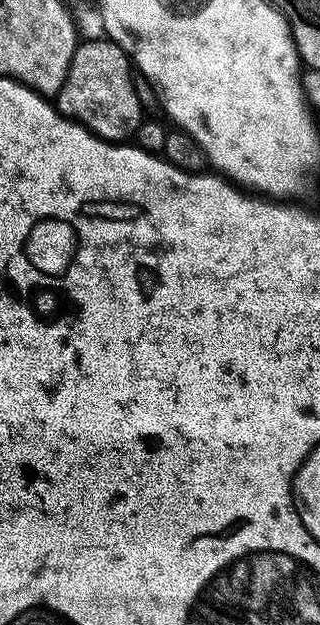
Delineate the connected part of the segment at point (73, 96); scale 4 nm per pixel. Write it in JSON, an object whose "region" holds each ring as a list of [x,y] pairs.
{"region":[[[84,39],[75,48],[65,86],[53,103],[59,113],[86,126],[94,136],[108,142],[127,142],[134,137],[145,119],[141,102],[133,91],[133,61],[127,51],[111,40]]]}

